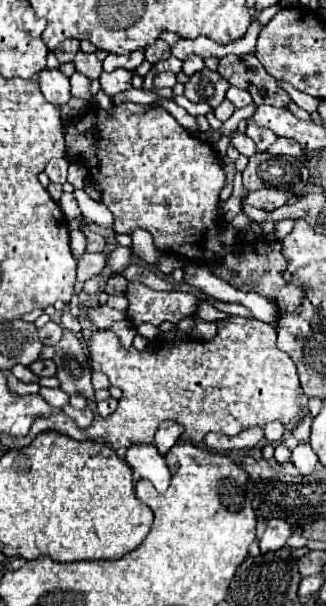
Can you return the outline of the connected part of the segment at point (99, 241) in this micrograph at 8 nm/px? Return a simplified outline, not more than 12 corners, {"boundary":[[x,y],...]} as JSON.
{"boundary":[[81,218],[81,232],[87,236],[87,252],[103,252],[105,238]]}

